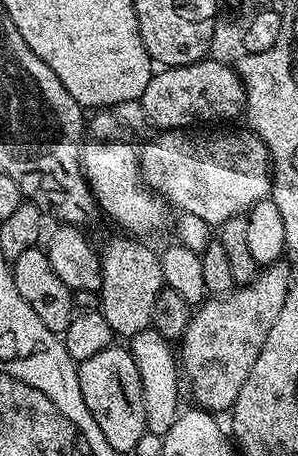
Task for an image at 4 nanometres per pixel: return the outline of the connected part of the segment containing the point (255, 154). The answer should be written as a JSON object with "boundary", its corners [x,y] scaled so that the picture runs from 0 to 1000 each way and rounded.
{"boundary":[[[621,285],[530,292],[527,311],[500,311],[487,322],[477,318],[466,329],[473,386],[487,393],[487,406],[550,434],[584,463],[668,474],[668,482],[695,482],[705,498],[738,498],[765,478],[826,467],[856,445],[913,423],[913,355],[903,329],[859,294],[819,292],[648,294]]]}

